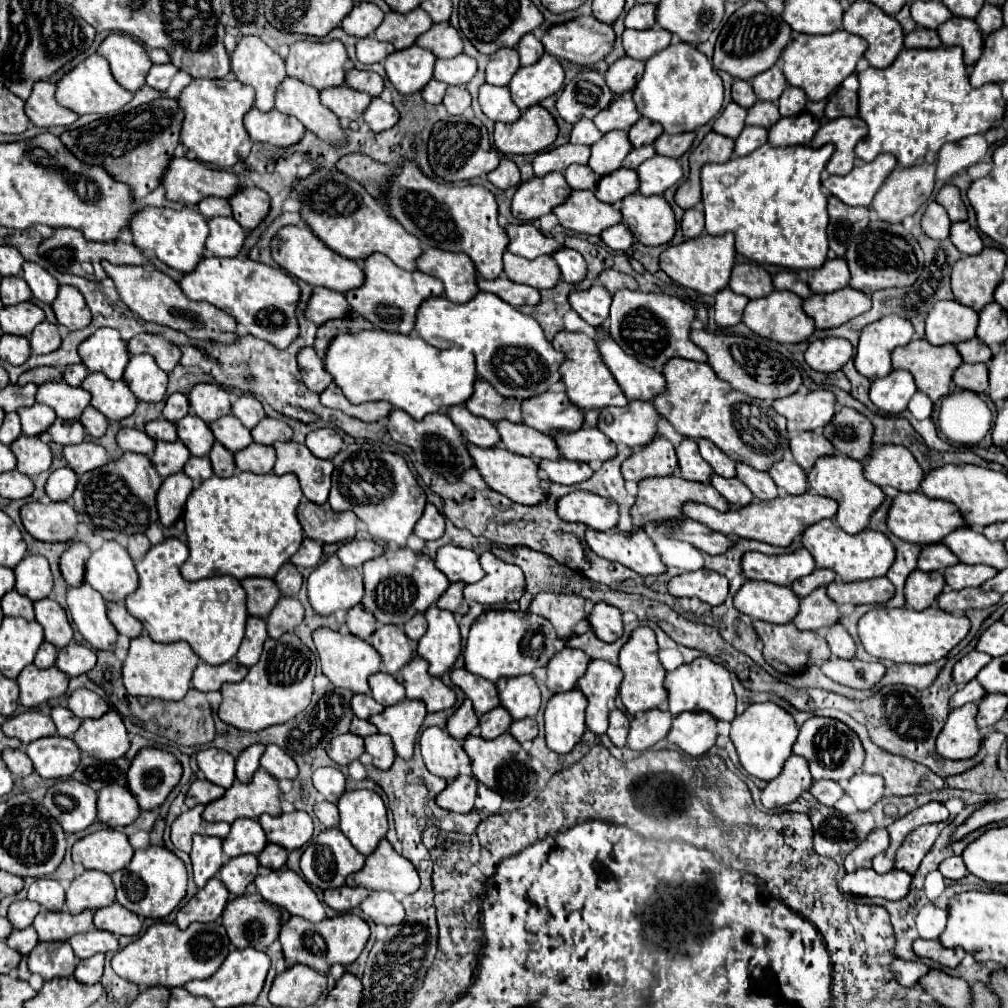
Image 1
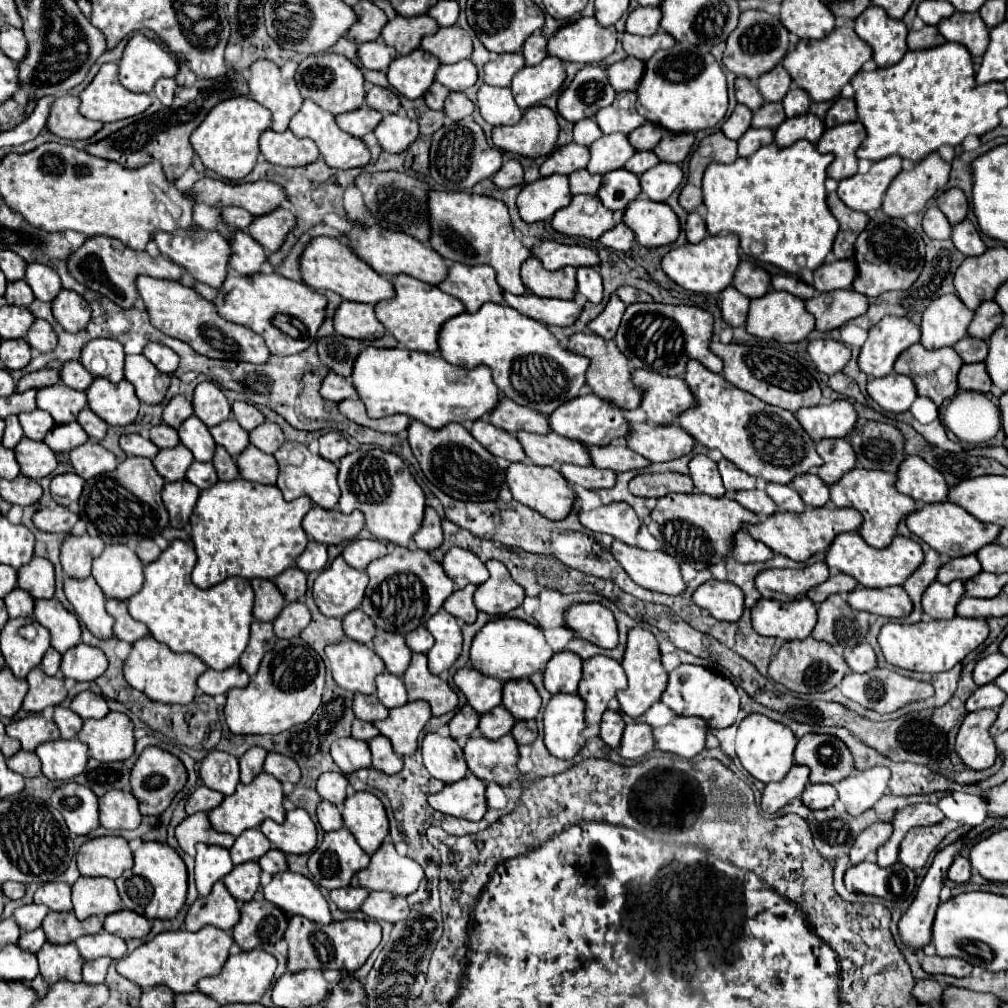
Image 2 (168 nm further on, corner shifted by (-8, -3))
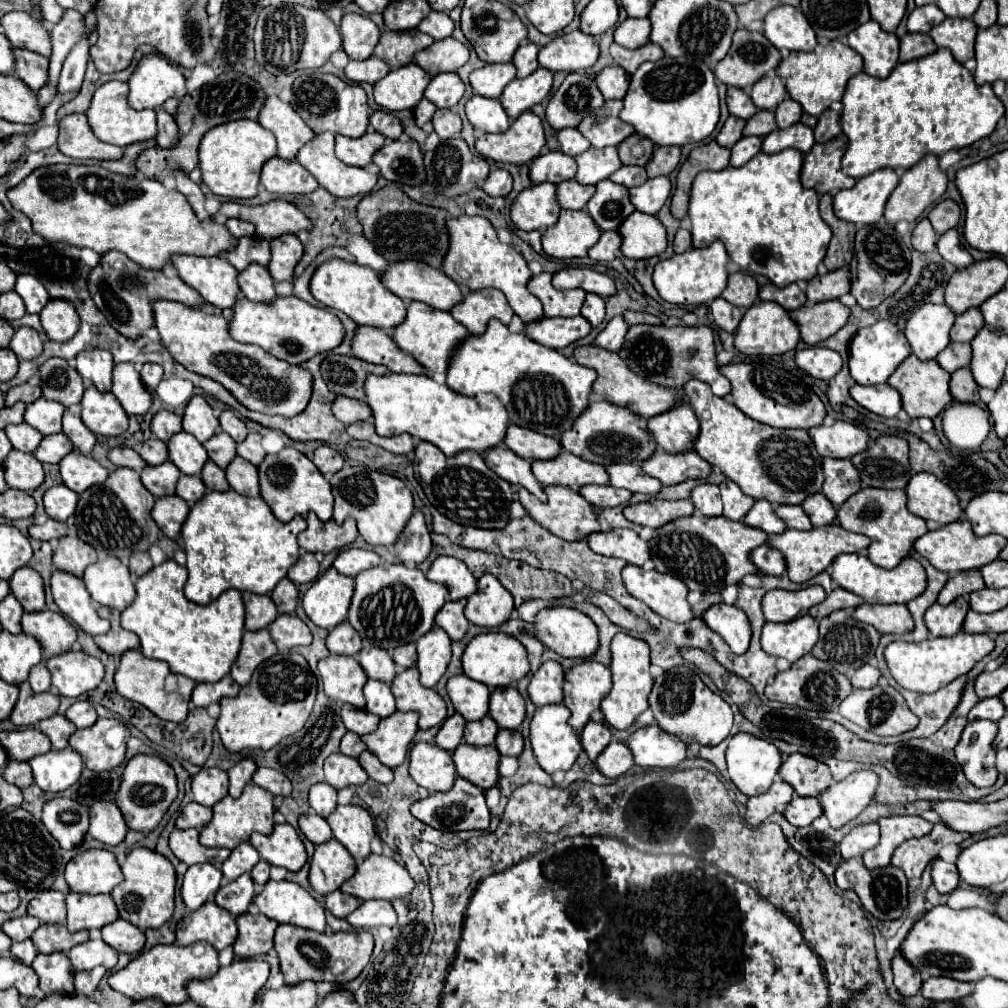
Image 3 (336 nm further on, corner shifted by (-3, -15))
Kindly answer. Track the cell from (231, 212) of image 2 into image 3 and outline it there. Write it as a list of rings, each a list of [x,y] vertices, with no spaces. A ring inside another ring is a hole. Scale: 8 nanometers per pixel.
[[[228,219],[226,221],[226,227],[228,231],[240,239],[240,237],[246,237],[246,235],[254,235],[254,225],[252,223],[246,223],[246,221],[240,221],[240,219]]]

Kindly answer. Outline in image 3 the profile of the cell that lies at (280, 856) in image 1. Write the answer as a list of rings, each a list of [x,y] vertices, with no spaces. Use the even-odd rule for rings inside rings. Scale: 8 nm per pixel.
[[[258,861],[250,875],[252,875],[252,879],[254,879],[256,883],[264,885],[264,883],[270,879],[270,863],[266,863],[266,861]]]

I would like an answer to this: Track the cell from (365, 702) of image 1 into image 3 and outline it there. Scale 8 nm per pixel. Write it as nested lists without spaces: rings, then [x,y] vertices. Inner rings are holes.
[[[344,705],[340,715],[342,715],[346,729],[352,733],[358,733],[358,735],[366,735],[366,733],[376,731],[376,725],[380,723],[378,715],[372,715],[366,709],[356,709],[352,705]]]

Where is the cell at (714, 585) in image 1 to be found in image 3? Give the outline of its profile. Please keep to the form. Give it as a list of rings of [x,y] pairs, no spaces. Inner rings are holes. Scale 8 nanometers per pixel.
[[[714,603],[702,613],[704,623],[712,631],[716,631],[734,653],[744,653],[748,649],[752,631],[748,617],[744,615],[742,609],[736,605],[726,605],[726,603]]]

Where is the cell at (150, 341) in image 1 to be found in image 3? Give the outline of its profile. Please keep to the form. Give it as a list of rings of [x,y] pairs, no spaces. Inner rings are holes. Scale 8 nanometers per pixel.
[[[144,363],[142,369],[140,369],[140,375],[142,375],[144,385],[146,385],[150,391],[154,391],[154,389],[158,387],[158,383],[162,381],[164,369],[162,369],[162,365],[158,365],[158,363]]]

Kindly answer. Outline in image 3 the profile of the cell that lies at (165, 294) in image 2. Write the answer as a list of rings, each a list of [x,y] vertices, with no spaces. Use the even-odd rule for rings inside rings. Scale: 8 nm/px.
[[[158,299],[152,301],[154,325],[162,345],[186,369],[222,383],[244,407],[268,415],[294,417],[306,409],[312,395],[312,375],[298,365],[284,363],[258,345],[244,345],[228,335],[228,321],[220,315],[208,315],[182,303]]]

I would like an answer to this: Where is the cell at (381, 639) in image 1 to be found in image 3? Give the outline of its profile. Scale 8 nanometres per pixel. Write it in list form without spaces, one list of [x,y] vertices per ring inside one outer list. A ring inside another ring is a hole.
[[[370,645],[370,647],[364,647],[360,651],[360,665],[362,669],[366,671],[366,675],[370,679],[376,679],[376,681],[384,681],[384,683],[392,683],[392,679],[396,677],[398,673],[398,667],[396,663],[392,663],[392,655],[376,645]]]

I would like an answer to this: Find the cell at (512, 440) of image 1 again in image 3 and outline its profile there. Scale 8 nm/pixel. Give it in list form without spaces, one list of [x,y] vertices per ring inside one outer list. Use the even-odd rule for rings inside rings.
[[[560,451],[556,459],[546,461],[532,461],[532,473],[534,477],[546,487],[546,485],[564,485],[570,489],[576,489],[580,485],[596,483],[606,485],[608,473],[602,465],[588,463],[568,451]]]

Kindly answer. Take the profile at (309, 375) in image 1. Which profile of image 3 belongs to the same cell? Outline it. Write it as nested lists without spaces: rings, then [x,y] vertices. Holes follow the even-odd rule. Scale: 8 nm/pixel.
[[[338,395],[336,403],[332,403],[332,413],[344,425],[350,425],[354,421],[364,421],[364,419],[368,419],[372,415],[368,403],[356,401],[356,399],[348,399],[348,397],[342,397],[342,395]]]

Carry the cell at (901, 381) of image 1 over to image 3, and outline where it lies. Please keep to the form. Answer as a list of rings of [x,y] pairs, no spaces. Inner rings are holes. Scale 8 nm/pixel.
[[[888,383],[870,385],[870,387],[854,385],[850,389],[850,395],[858,405],[862,405],[864,409],[868,409],[880,417],[896,417],[898,411],[902,409],[900,393],[894,387],[890,387]]]

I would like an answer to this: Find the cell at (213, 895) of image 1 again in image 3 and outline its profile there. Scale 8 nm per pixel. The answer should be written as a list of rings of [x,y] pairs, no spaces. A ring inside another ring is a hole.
[[[214,901],[204,903],[194,913],[188,913],[176,927],[176,943],[178,945],[192,945],[196,941],[208,941],[218,951],[232,945],[236,941],[236,923],[234,917],[218,907]]]

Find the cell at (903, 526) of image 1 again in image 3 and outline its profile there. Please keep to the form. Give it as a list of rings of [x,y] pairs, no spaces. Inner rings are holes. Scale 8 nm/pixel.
[[[956,521],[948,523],[940,529],[928,531],[922,537],[914,541],[914,549],[926,557],[936,569],[946,571],[946,573],[958,573],[958,571],[968,571],[968,569],[980,569],[982,565],[994,561],[1002,547],[1006,545],[1006,539],[1000,535],[986,535],[986,537],[976,537],[972,533],[972,527],[968,521]]]

